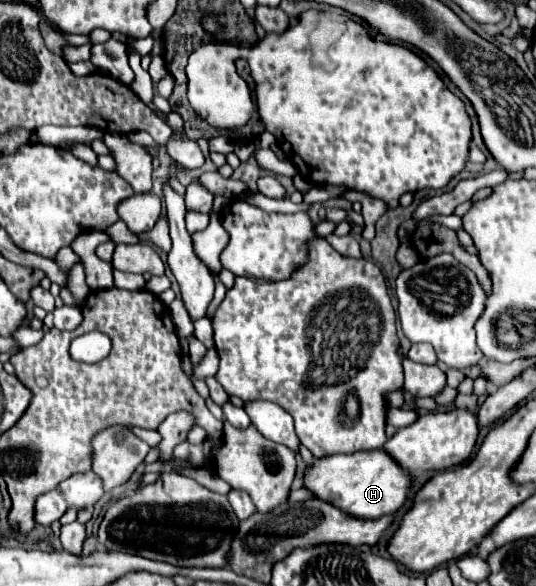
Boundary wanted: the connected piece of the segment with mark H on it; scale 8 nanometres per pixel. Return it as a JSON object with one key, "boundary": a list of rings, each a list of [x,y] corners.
{"boundary":[[[380,447],[316,461],[314,467],[308,467],[304,473],[304,487],[314,491],[318,499],[330,501],[352,517],[376,519],[388,513],[396,513],[406,503],[408,489],[412,487],[412,475],[400,467],[386,449]]]}

